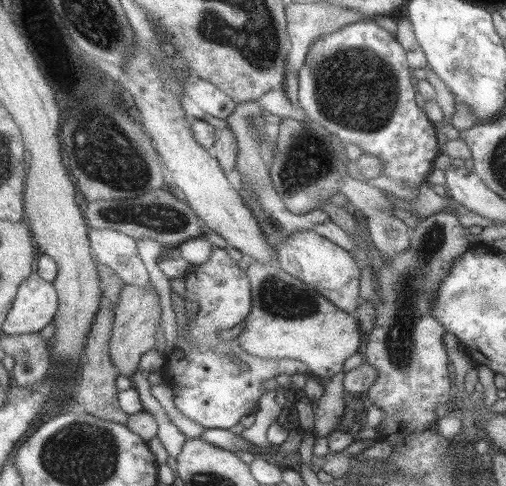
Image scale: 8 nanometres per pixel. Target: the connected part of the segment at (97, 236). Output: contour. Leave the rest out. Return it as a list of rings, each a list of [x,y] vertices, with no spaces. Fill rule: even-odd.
[[[90,228],[89,243],[95,262],[112,268],[124,284],[144,288],[150,282],[149,273],[138,252],[136,238],[130,238],[117,230]]]

